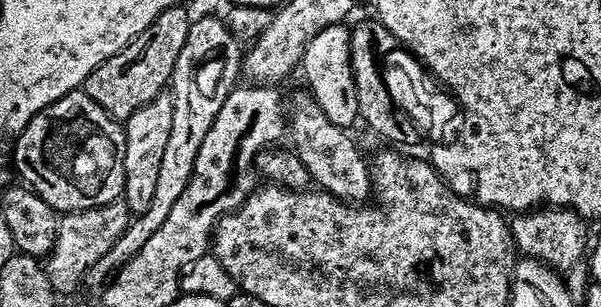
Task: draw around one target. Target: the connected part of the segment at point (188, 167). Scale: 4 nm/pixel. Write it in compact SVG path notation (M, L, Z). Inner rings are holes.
M197 17L192 20L189 35L186 36L184 47L181 49L177 63L174 65L174 75L170 80L170 95L173 103L173 125L170 128L169 143L166 144L165 155L162 156L161 167L158 168L157 187L154 188L152 202L145 212L138 214L128 224L126 231L101 255L101 259L92 267L89 281L102 286L118 269L169 219L169 211L177 199L181 199L181 191L189 183L193 175L193 163L197 163L197 151L201 151L201 143L205 143L205 135L209 135L209 127L213 127L213 119L217 119L217 111L221 111L221 103L238 80L243 53L240 42L227 29L222 18Z

